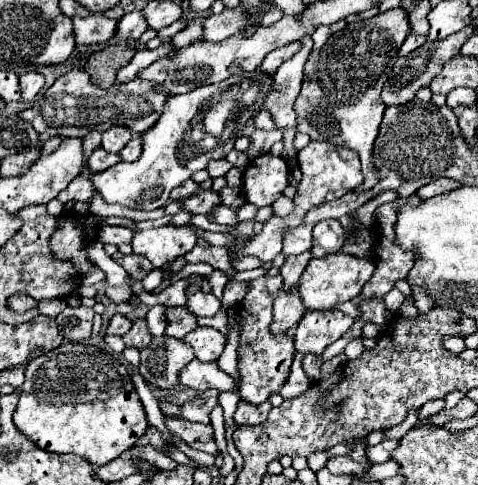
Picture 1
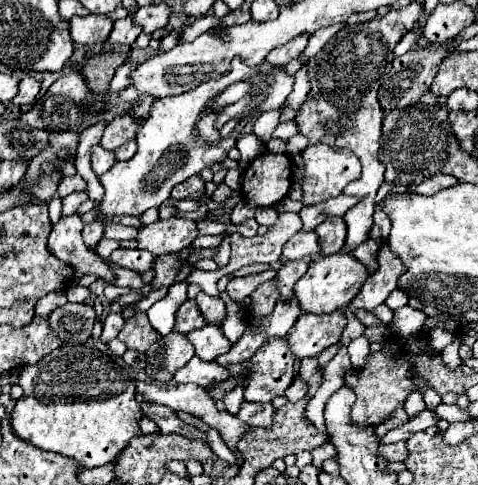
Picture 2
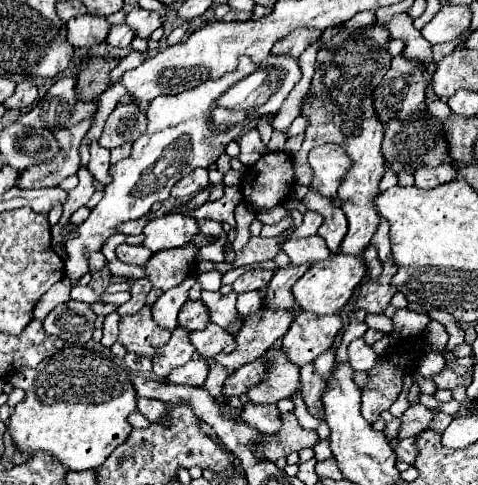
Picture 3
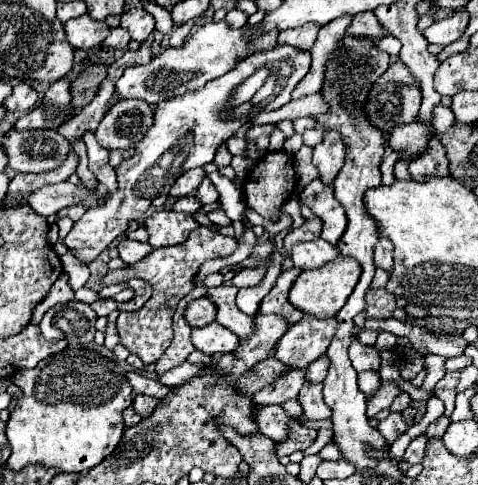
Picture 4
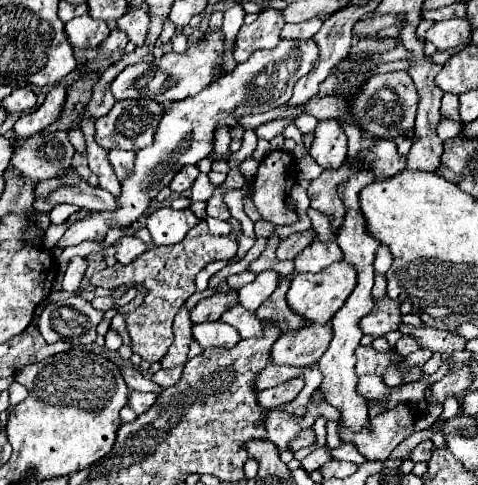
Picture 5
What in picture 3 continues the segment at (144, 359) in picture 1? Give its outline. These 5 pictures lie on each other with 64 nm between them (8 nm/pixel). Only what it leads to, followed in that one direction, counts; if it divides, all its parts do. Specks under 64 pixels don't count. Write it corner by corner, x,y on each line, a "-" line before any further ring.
176,328
170,340
156,350
152,358
152,372
164,380
164,376
168,376
174,368
186,364
194,352
196,348
188,340
188,332
184,332
184,328

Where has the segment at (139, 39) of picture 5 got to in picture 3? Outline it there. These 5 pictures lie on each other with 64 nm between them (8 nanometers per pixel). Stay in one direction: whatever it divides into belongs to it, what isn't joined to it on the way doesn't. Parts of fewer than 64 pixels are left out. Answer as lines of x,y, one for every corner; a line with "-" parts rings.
134,8
132,12
126,14
126,24
134,28
136,36
140,38
150,38
150,34
162,26
162,18
158,12
150,12
144,8

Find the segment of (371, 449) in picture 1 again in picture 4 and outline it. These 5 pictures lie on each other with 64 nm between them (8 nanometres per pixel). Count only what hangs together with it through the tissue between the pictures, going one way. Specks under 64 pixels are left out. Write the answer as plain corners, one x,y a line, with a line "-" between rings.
420,434
420,436
412,438
410,444
408,444
408,450
402,456
402,460
404,462
410,462
410,464
420,464
422,454
424,454
424,446
426,446
426,436

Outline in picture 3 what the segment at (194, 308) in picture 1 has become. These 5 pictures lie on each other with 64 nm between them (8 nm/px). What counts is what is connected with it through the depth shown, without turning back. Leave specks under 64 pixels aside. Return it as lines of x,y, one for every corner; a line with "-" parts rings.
202,292
200,300
208,308
210,322
226,328
230,322
236,320
236,294
230,292
228,296
222,296
220,292

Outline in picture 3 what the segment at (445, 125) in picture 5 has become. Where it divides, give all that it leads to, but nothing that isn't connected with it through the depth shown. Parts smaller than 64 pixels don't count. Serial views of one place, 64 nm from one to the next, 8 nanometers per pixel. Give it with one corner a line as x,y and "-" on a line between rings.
426,100
424,104
426,104
426,108
428,108
428,110
432,110
432,112
434,112
434,116
436,116
436,118
440,118
442,122
446,122
446,118
452,114
452,112
450,112
450,108
448,108
448,104
446,104
446,102
442,102
442,100
430,100
430,102

